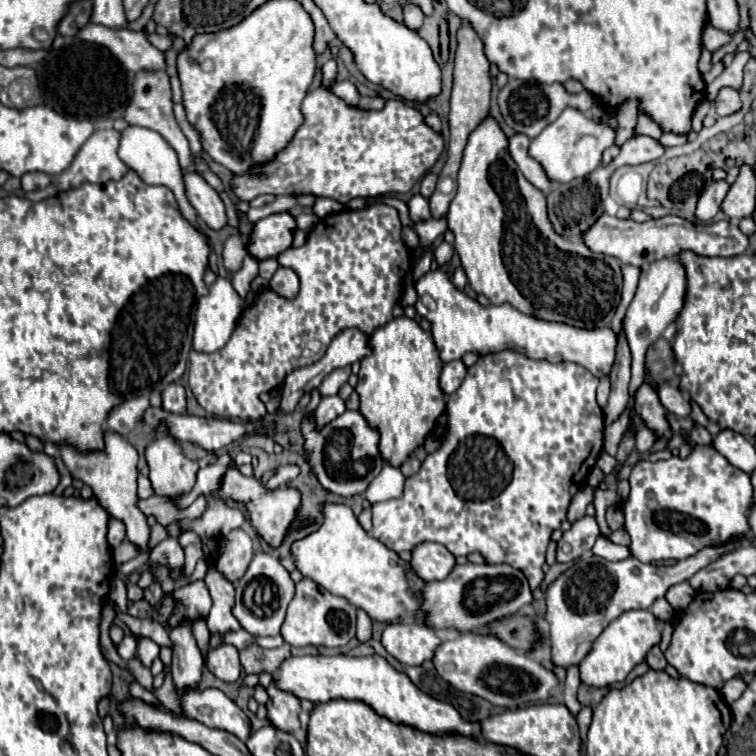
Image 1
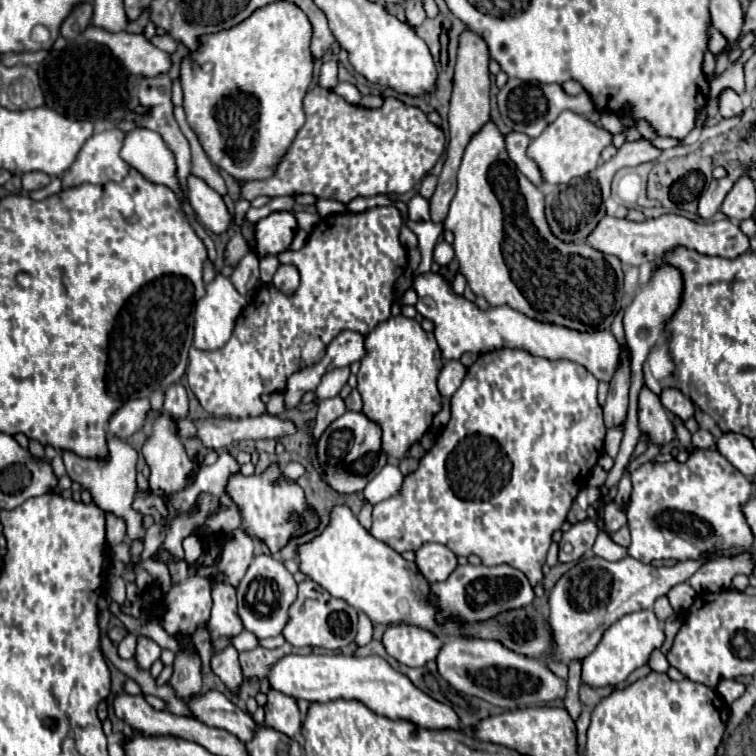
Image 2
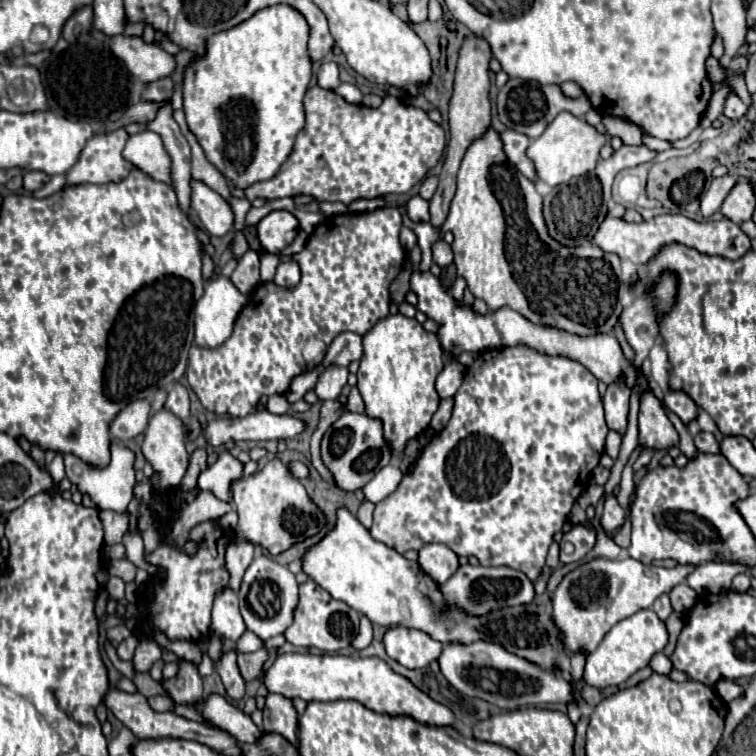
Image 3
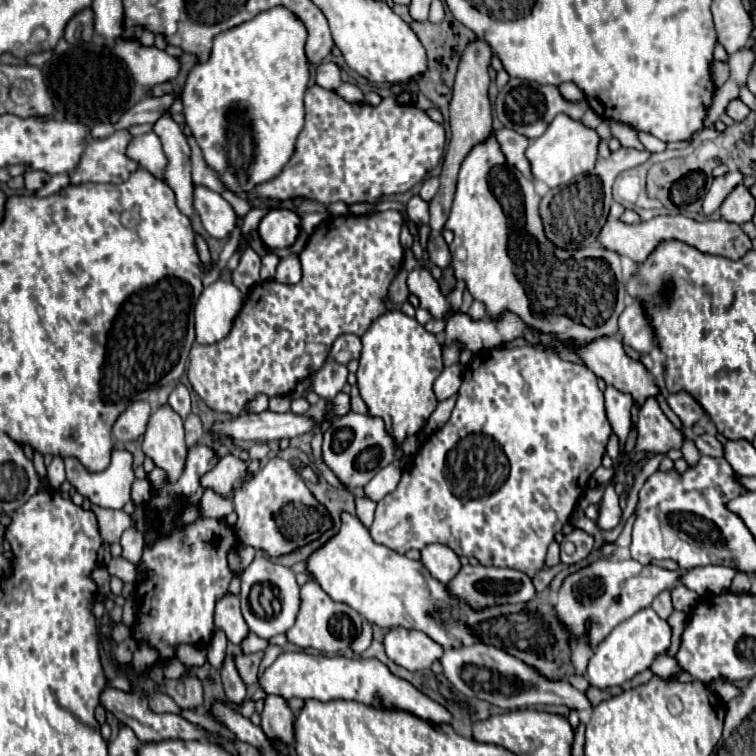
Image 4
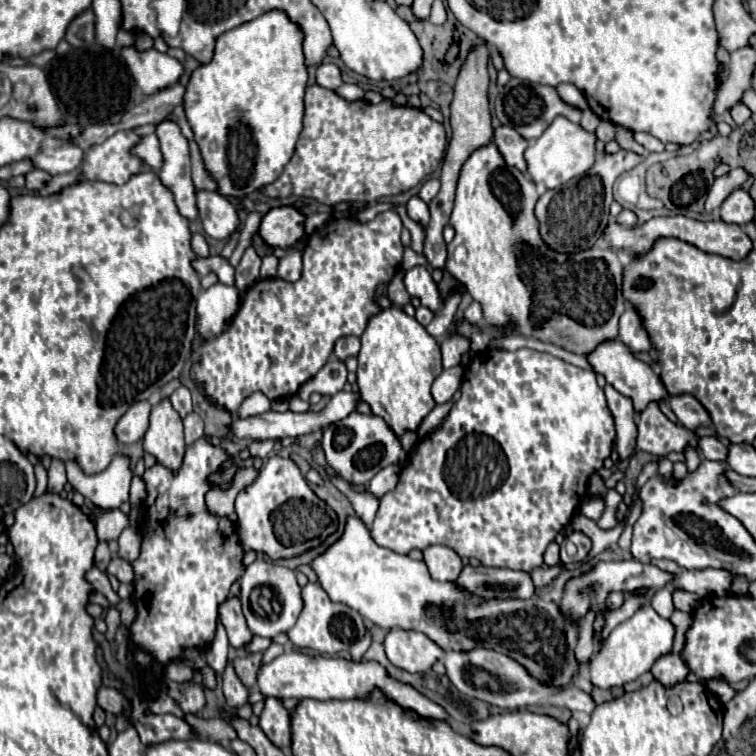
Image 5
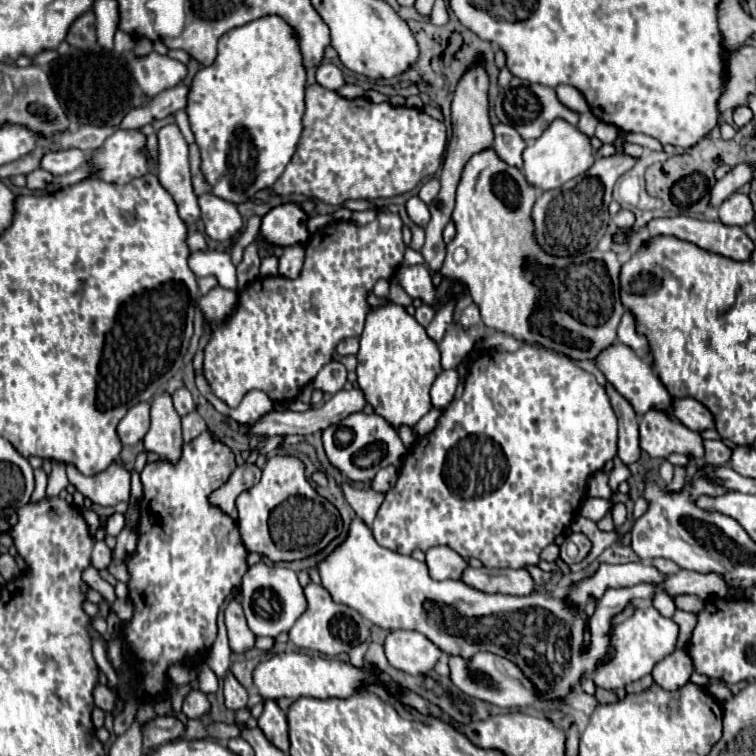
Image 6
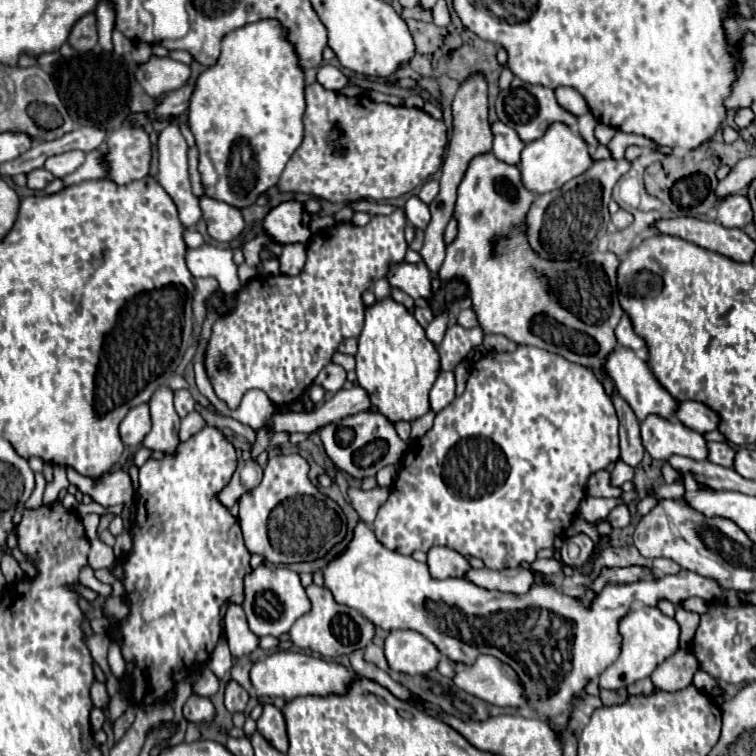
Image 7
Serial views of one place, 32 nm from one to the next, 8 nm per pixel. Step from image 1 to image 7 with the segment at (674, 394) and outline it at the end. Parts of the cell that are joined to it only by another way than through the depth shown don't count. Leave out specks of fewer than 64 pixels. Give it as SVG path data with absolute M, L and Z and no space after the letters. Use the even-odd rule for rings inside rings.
M684 400L678 402L676 408L676 418L688 426L690 430L696 430L700 434L716 430L718 428L718 416L704 404L696 402L696 400Z

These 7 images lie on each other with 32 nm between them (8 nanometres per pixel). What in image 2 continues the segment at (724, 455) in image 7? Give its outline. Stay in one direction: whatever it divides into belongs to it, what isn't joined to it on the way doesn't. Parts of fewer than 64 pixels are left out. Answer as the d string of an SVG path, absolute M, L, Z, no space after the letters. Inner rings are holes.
M698 428L696 432L694 432L694 446L696 448L716 448L716 444L714 444L714 436L708 432L708 430L704 430L704 428Z

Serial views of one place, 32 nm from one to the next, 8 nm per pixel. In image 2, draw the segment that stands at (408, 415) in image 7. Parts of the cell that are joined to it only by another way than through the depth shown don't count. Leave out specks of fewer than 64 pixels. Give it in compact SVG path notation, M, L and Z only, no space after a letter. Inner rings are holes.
M392 316L390 320L378 324L366 336L366 356L360 362L358 370L358 392L362 396L362 412L368 420L376 422L382 428L382 452L400 462L406 458L410 448L422 440L422 436L430 430L434 416L442 410L442 396L438 390L438 374L442 370L440 348L434 340L432 332L424 332L422 326L406 316Z

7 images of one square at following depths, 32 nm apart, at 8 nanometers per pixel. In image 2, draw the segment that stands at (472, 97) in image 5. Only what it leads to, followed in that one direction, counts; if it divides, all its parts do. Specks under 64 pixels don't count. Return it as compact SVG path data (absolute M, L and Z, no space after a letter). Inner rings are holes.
M464 30L460 34L460 46L458 46L458 56L456 56L456 70L454 70L454 90L450 98L450 112L448 112L448 122L450 122L450 142L446 150L446 162L442 168L442 174L438 178L440 186L436 188L434 196L430 198L430 214L434 222L442 222L448 214L450 200L454 198L456 192L456 174L460 168L460 160L464 154L466 144L470 142L472 134L476 134L486 122L490 120L490 72L488 72L488 48L486 42L472 30ZM450 182L450 190L442 190L442 184ZM438 242L434 246L434 260L440 264L440 266L446 266L450 260L454 258L454 252L452 252L452 246L448 242Z

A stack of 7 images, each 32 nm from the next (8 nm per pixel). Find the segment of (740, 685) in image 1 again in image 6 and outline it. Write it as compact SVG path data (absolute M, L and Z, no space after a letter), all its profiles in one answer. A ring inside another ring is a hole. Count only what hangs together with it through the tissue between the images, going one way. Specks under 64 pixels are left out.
M712 680L712 682L708 684L708 692L712 692L712 696L714 696L714 698L718 698L720 702L726 702L728 698L732 698L730 688L728 688L726 684L718 682L718 680Z

